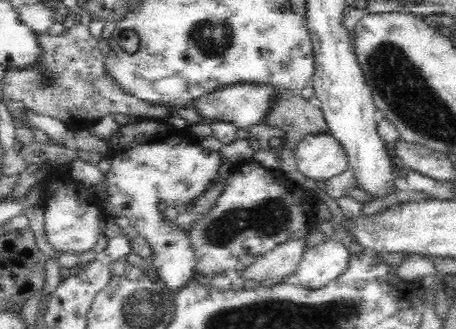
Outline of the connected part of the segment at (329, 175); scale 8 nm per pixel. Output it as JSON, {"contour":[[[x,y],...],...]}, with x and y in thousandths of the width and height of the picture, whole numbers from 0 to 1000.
{"contour":[[[726,407],[675,410],[647,450],[651,514],[682,547],[728,547],[765,514],[748,438]]]}

